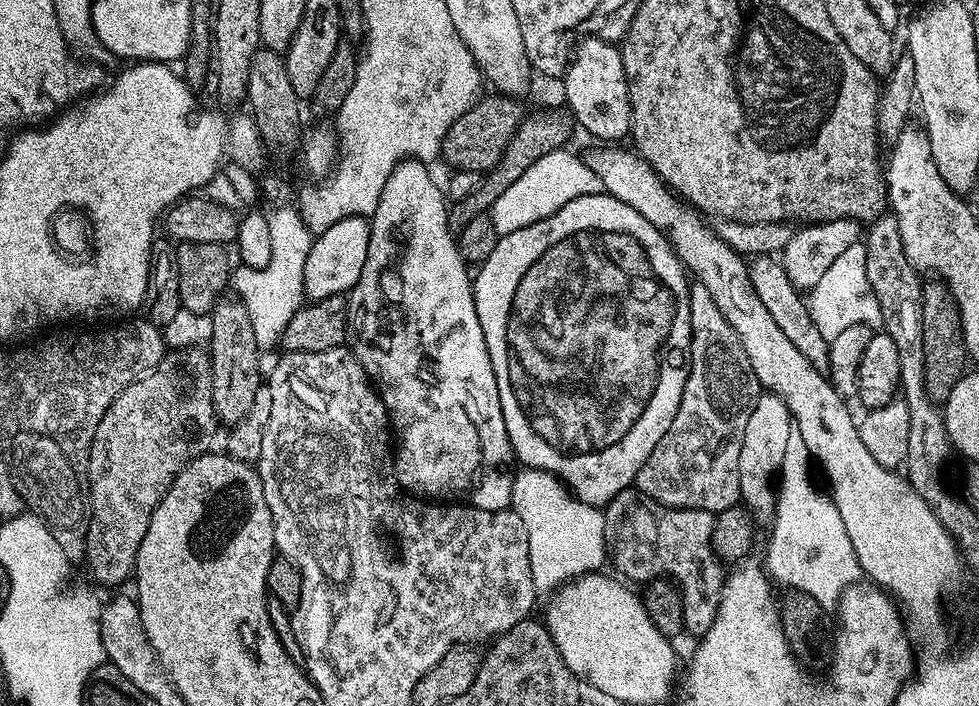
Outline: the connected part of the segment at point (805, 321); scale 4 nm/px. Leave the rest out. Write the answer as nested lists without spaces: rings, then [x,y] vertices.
[[[775,255],[753,256],[748,264],[748,277],[754,286],[754,294],[762,298],[762,306],[770,310],[770,318],[778,322],[778,330],[782,330],[782,334],[786,334],[786,338],[790,338],[790,342],[798,346],[798,354],[802,354],[802,358],[806,358],[810,366],[827,373],[829,341],[824,339],[822,330],[814,326],[811,307],[806,303],[805,297],[804,300],[800,297],[803,295],[790,282],[783,263]]]

